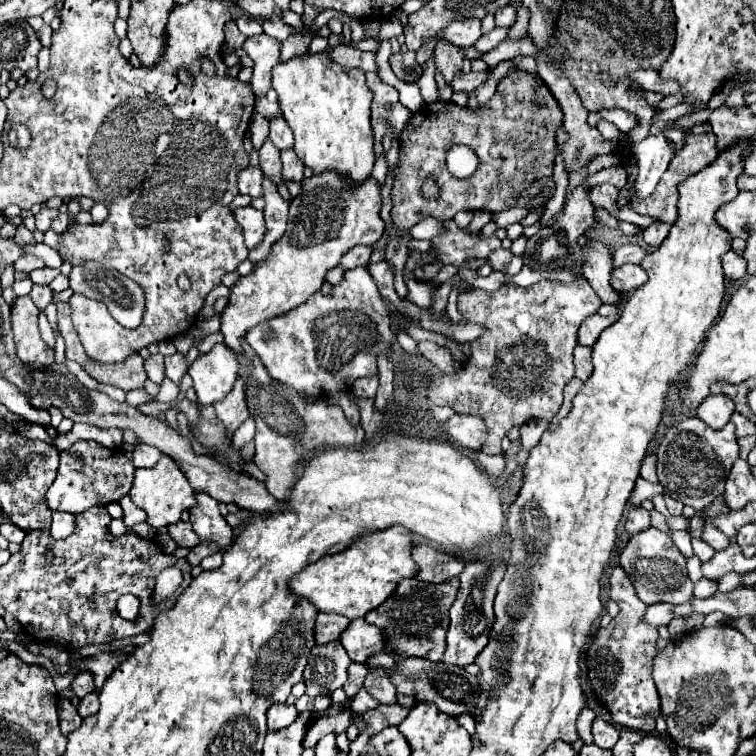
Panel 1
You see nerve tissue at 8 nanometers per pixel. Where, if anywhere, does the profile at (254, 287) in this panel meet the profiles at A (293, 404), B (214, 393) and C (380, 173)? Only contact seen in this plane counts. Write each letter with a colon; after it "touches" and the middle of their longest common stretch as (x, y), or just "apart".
A: touches (241, 347)
B: touches (229, 347)
C: touches (376, 180)

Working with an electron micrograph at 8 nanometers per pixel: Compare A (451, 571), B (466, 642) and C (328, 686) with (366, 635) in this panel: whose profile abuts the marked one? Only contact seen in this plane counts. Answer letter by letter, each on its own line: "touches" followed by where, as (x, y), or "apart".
A: apart
B: apart
C: touches (345, 650)

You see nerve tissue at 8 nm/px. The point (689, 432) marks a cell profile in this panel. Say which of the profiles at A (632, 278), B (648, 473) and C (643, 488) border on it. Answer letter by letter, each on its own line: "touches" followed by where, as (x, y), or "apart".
A: apart
B: touches (655, 467)
C: touches (661, 486)

